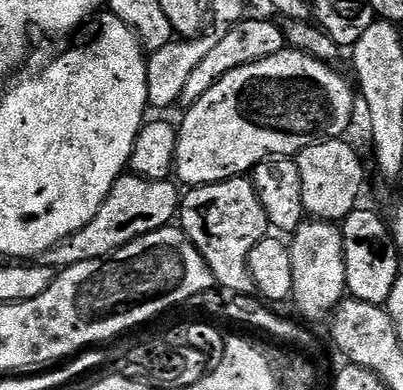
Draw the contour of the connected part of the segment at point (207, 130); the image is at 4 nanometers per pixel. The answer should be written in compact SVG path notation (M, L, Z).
M289 48L276 52L276 56L268 56L264 60L256 60L252 64L244 64L240 68L232 68L232 72L228 72L220 80L216 80L216 84L212 84L212 88L208 88L208 92L204 92L204 96L200 96L200 100L189 103L186 115L182 118L182 123L177 123L178 139L176 140L176 154L174 156L173 177L177 179L183 187L193 188L195 186L207 186L208 184L216 184L223 182L229 178L240 178L249 175L253 171L256 164L260 164L265 158L277 158L278 148L274 142L276 132L274 128L274 118L272 122L268 120L268 124L258 118L258 110L264 108L254 108L256 106L256 92L254 90L254 78L292 78L292 76L306 76L306 72L298 72L302 68L312 68L312 78L318 78L318 82L322 86L330 86L330 92L336 94L336 108L356 108L356 90L353 85L350 86L337 74L333 65L316 60L312 56L308 56L302 50L291 50Z

